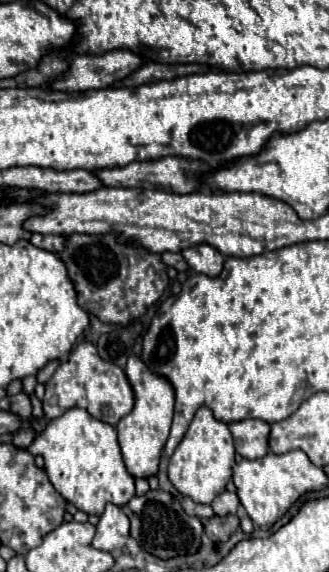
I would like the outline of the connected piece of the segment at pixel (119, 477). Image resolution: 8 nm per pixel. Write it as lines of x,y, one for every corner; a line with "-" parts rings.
71,408
61,418
49,420
47,428
33,440
33,444
27,450
33,456
41,454
45,458
45,472
47,472
51,484
67,502
75,504
77,510
101,516
107,502
123,506
135,496
135,480
125,470
125,464
121,458
121,448
117,442
117,430
105,422
99,422
97,418
93,418
89,412
85,412
81,408

